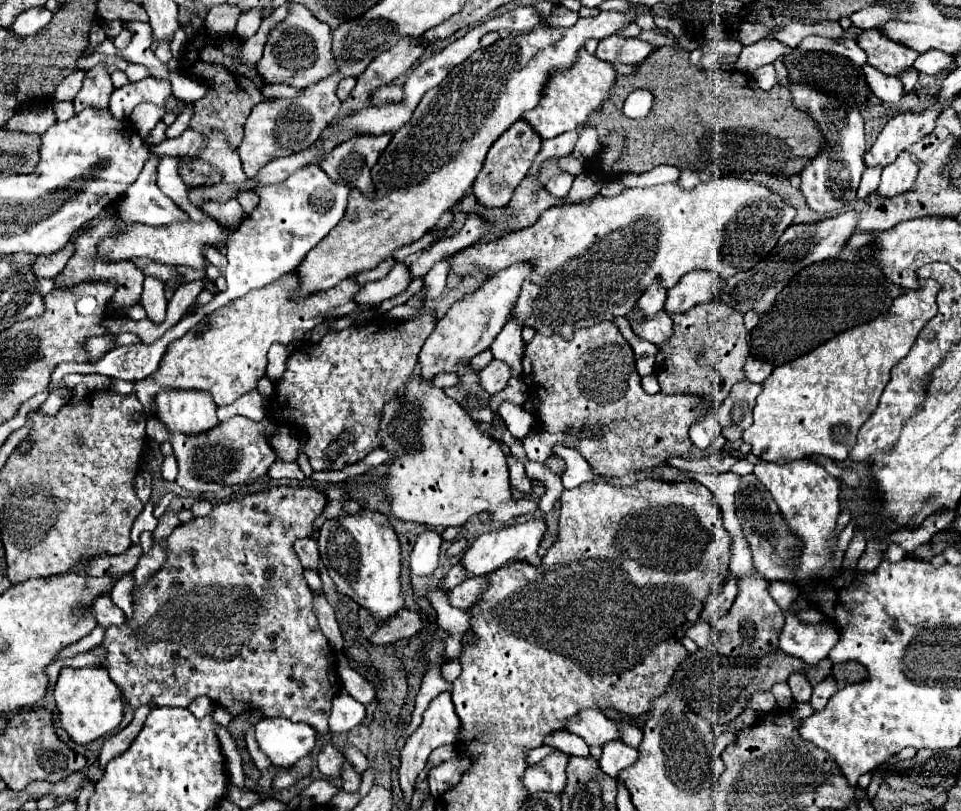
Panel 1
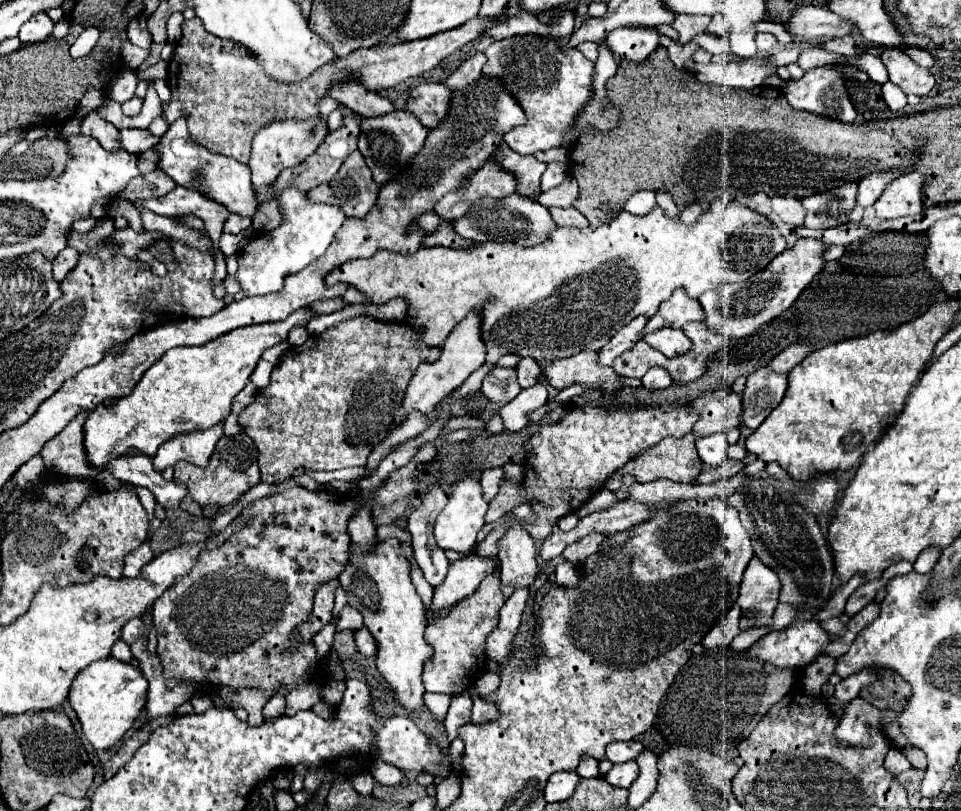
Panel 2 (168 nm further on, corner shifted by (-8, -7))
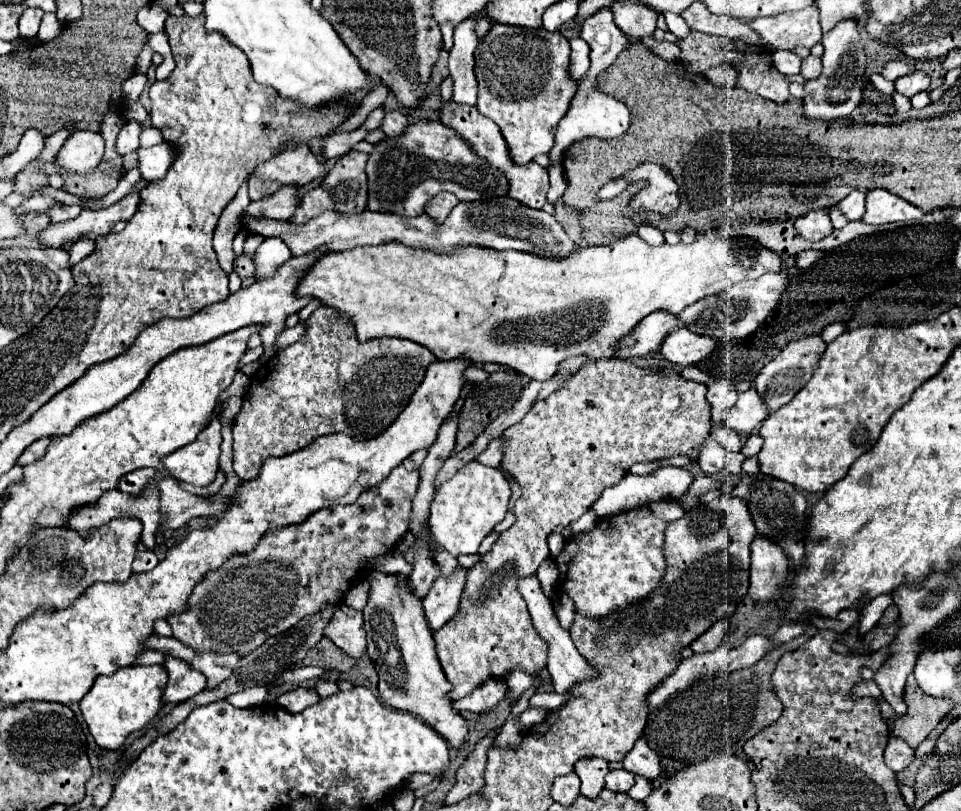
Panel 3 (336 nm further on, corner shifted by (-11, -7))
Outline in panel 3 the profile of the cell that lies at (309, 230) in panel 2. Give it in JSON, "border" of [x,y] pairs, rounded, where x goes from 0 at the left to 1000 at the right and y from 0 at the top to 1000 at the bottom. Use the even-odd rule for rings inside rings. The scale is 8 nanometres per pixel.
{"border":[[[275,293],[264,313],[264,345],[283,343],[304,316],[304,308],[293,293]]]}

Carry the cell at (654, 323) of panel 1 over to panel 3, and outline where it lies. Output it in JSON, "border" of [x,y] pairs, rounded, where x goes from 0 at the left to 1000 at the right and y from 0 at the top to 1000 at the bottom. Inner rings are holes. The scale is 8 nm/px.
{"border":[[[703,404],[691,417],[687,436],[703,451],[720,451],[735,441],[743,427],[745,422],[737,414],[728,414],[716,404]]]}

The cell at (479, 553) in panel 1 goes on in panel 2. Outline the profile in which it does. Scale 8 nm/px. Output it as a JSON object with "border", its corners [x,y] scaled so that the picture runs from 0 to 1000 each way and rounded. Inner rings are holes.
{"border":[[[488,683],[486,688],[469,693],[463,715],[453,725],[451,742],[444,752],[457,757],[459,752],[469,750],[482,737],[490,735],[498,725],[501,715],[513,705],[513,700],[515,695],[511,688],[498,688],[496,683]]]}

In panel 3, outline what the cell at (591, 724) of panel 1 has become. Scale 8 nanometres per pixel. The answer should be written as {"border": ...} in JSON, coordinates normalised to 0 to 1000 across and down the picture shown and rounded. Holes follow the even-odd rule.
{"border":[[[666,910],[660,922],[649,932],[647,937],[649,947],[666,954],[666,957],[674,957],[674,962],[681,962],[687,954],[687,935],[685,930],[672,917],[670,910]]]}

